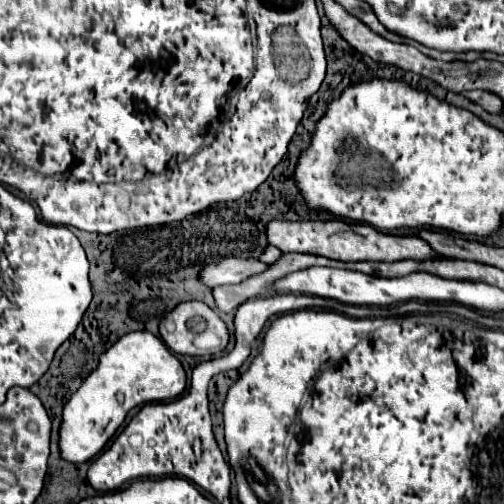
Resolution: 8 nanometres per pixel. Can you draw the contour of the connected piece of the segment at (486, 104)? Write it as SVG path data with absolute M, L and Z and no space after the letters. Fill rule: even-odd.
M464 91L464 97L468 97L472 103L480 105L484 111L488 113L498 113L498 109L502 109L502 99L494 97L492 93L482 93L482 91Z

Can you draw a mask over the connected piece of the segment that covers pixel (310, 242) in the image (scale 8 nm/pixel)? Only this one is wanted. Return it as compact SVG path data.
M342 219L330 221L270 221L266 225L268 243L282 253L312 253L340 261L400 261L400 259L428 259L436 253L418 237L400 237L374 229L364 223L348 223Z

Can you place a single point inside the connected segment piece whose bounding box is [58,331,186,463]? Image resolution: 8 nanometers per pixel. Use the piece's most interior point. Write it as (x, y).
(138, 368)

